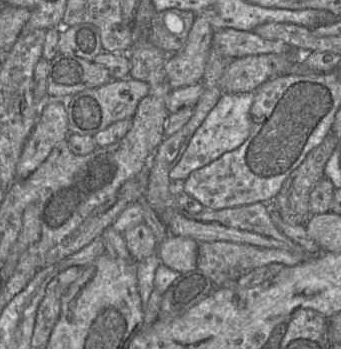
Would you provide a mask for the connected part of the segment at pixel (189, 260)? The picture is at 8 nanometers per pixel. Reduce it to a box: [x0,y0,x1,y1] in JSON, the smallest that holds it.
[157,235,199,273]

